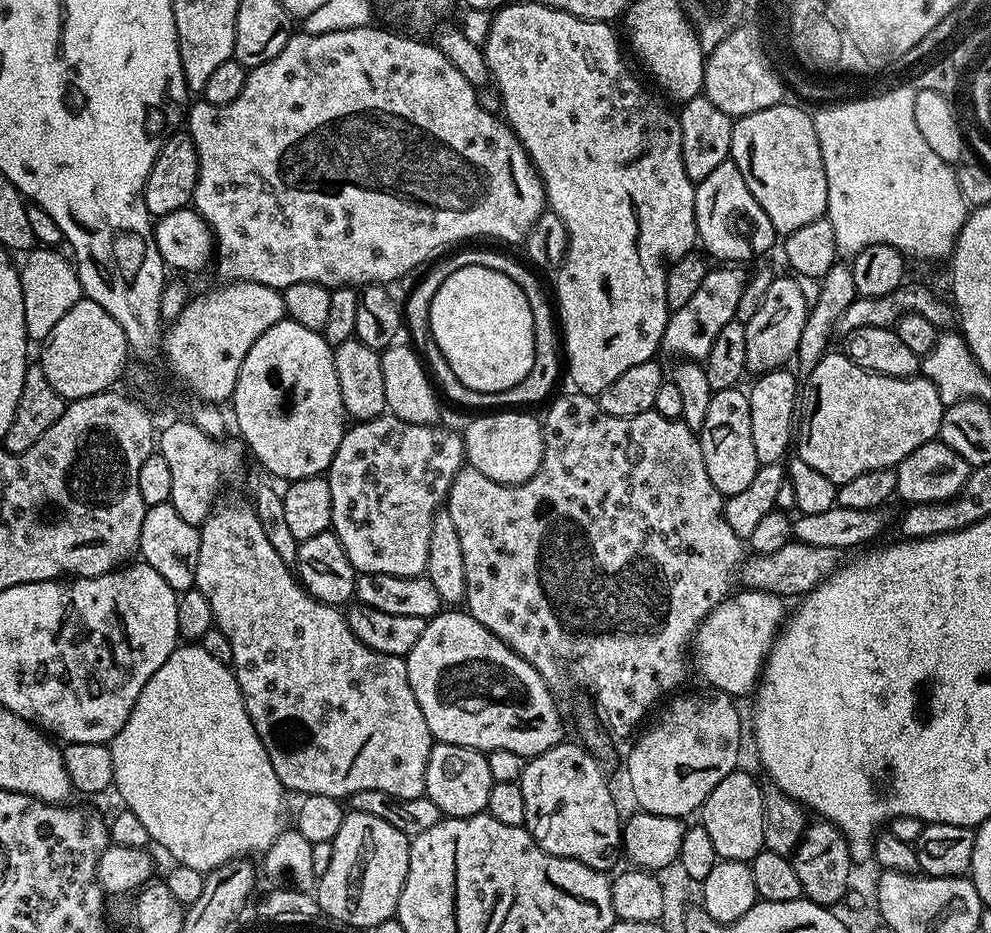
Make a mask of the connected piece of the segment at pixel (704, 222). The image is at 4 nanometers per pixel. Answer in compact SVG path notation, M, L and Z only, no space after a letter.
M731 158L696 184L696 234L702 248L704 244L705 250L720 262L752 260L770 251L775 240L777 243L778 233L766 218L766 210L758 206L750 186L746 186L746 178L742 178L742 170Z

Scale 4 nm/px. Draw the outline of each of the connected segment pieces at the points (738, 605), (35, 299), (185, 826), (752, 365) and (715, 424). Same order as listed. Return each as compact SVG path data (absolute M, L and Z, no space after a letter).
M740 590L729 595L727 600L712 612L700 624L694 637L694 668L700 671L700 676L717 693L724 693L731 698L739 698L755 693L759 684L764 665L768 662L768 651L776 643L780 629L784 626L786 611L784 612L785 597L775 596L773 592L757 592L755 590Z
M36 246L23 257L24 264L19 265L22 282L22 307L26 312L26 334L29 341L43 342L54 330L66 310L82 299L80 279L76 273L75 263L50 246Z
M188 642L178 646L154 670L150 682L142 686L142 694L138 694L138 702L134 702L134 710L130 710L130 718L126 718L126 726L118 730L118 734L110 741L112 757L114 758L114 792L120 795L120 800L125 809L134 813L146 826L146 834L153 845L165 848L173 857L175 863L182 866L190 866L202 873L210 873L223 864L229 864L231 860L251 857L251 852L263 854L278 838L282 831L280 824L284 820L284 796L286 789L280 783L278 774L274 774L274 766L270 766L270 754L266 754L266 746L262 746L262 738L258 738L258 730L254 730L254 722L250 722L250 714L246 710L246 702L242 698L242 690L236 681L235 671L229 665L218 662L218 658L206 654L199 643Z
M787 275L773 278L766 290L766 298L762 298L762 306L758 306L758 314L744 324L746 369L749 373L771 372L774 368L787 365L796 355L798 338L802 338L802 326L806 326L809 307L803 283L795 275Z
M743 387L713 392L706 422L702 422L698 435L702 458L706 462L706 474L710 474L710 482L714 482L721 496L731 498L754 482L761 463L758 454L754 454L754 438L750 434L750 402Z

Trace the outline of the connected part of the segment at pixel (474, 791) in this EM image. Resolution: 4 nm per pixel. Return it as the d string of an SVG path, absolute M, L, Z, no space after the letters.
M433 743L426 762L424 790L445 817L481 815L487 809L493 783L485 753L466 746Z

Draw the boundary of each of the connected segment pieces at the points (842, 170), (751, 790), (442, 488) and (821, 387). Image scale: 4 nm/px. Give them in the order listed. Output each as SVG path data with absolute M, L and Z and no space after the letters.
M912 86L907 88L892 88L889 92L880 92L877 96L868 96L865 100L848 100L843 102L832 102L827 106L821 107L820 113L812 116L814 130L818 134L818 146L822 154L822 166L826 170L826 198L828 199L828 211L826 219L834 226L836 235L836 247L846 254L845 257L851 258L856 255L860 249L871 244L885 244L894 246L906 258L912 256L916 260L944 260L951 257L958 234L962 230L964 220L968 217L970 211L968 203L962 198L962 192L958 190L956 182L956 168L947 164L930 146L923 140L922 134L918 131L918 125L914 122L914 98L917 90Z
M735 770L726 775L706 798L699 823L710 834L717 857L722 860L743 860L751 862L759 852L765 851L762 834L762 794L761 781L756 781L748 772Z
M385 414L353 423L345 431L338 454L334 454L328 467L326 479L332 503L331 531L342 542L342 550L346 550L346 558L350 558L357 573L425 575L426 556L430 554L430 526L436 513L445 507L450 486L466 464L463 435L440 427L439 423L402 422L402 418Z
M832 350L823 356L804 381L798 396L798 435L794 440L794 452L806 466L814 466L818 474L826 474L826 478L838 486L870 470L895 469L907 456L914 454L918 446L940 435L946 405L938 398L934 382L922 374L907 378L883 376L858 366L843 351Z

